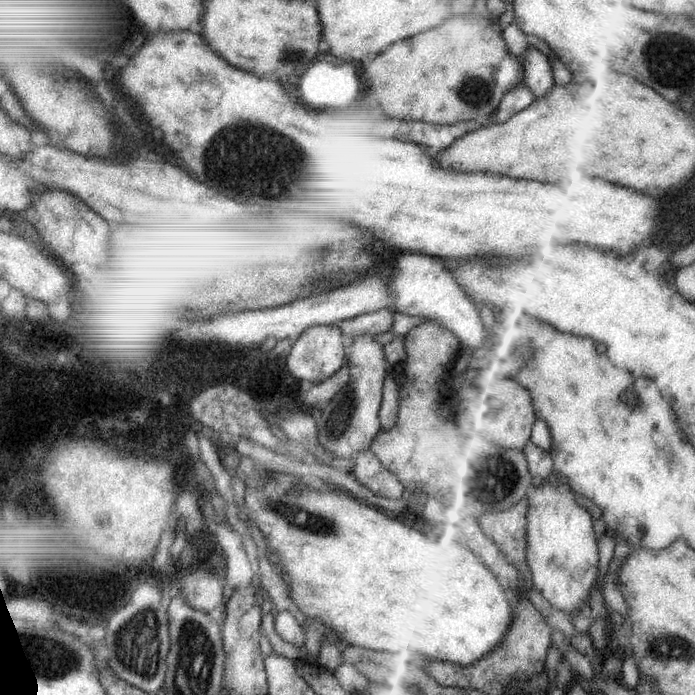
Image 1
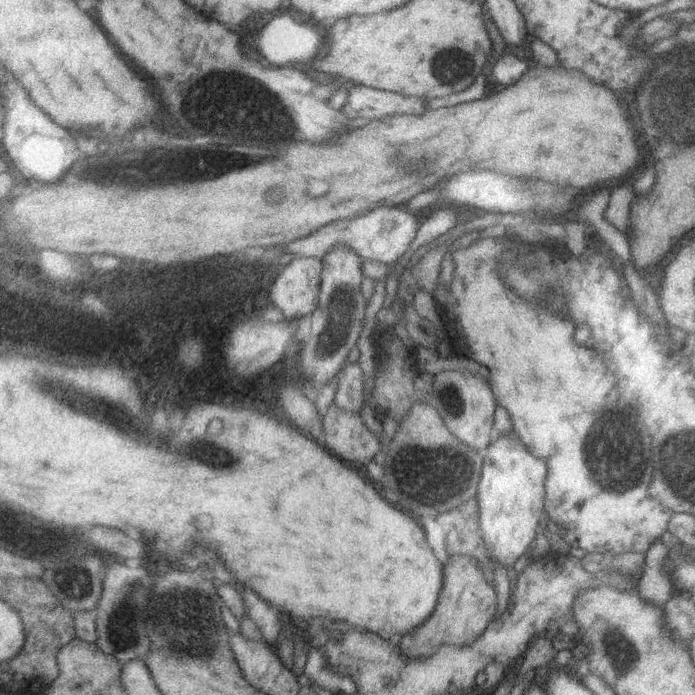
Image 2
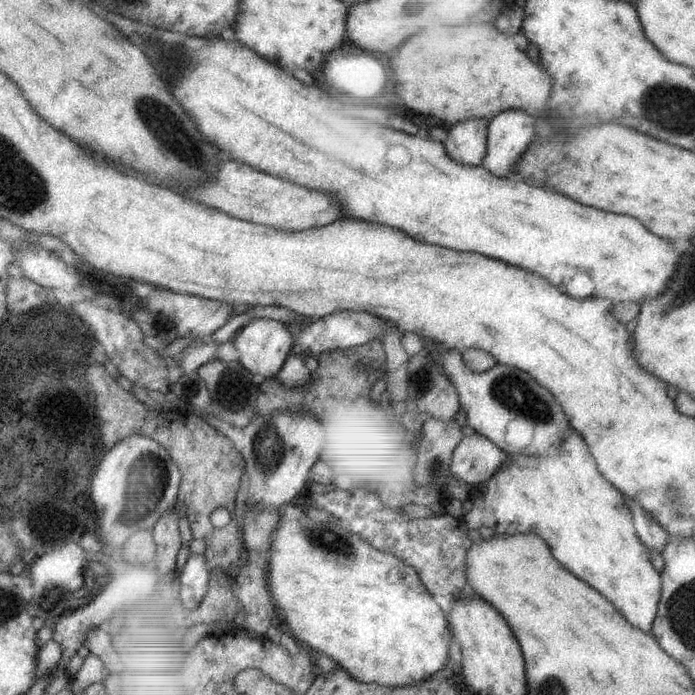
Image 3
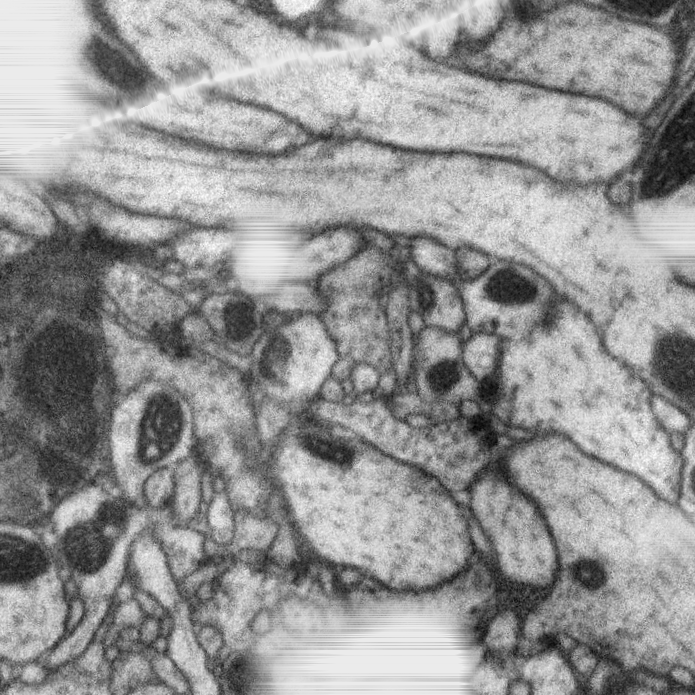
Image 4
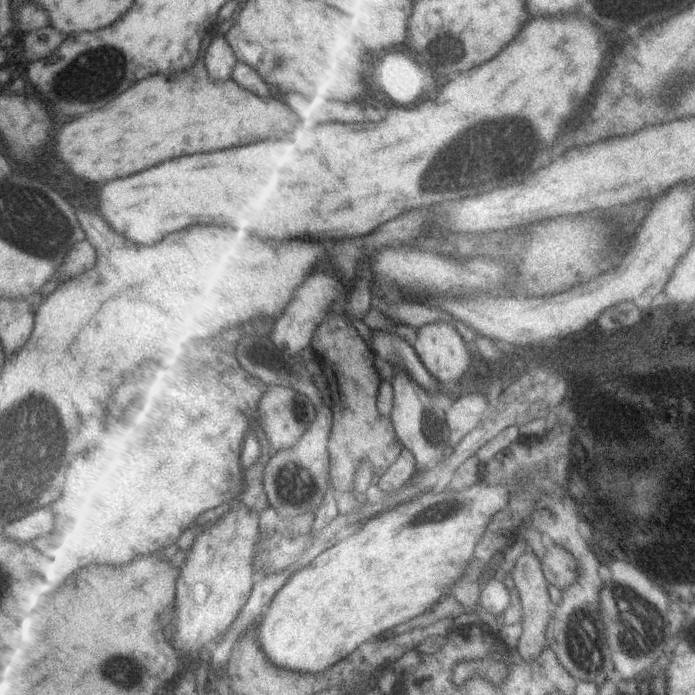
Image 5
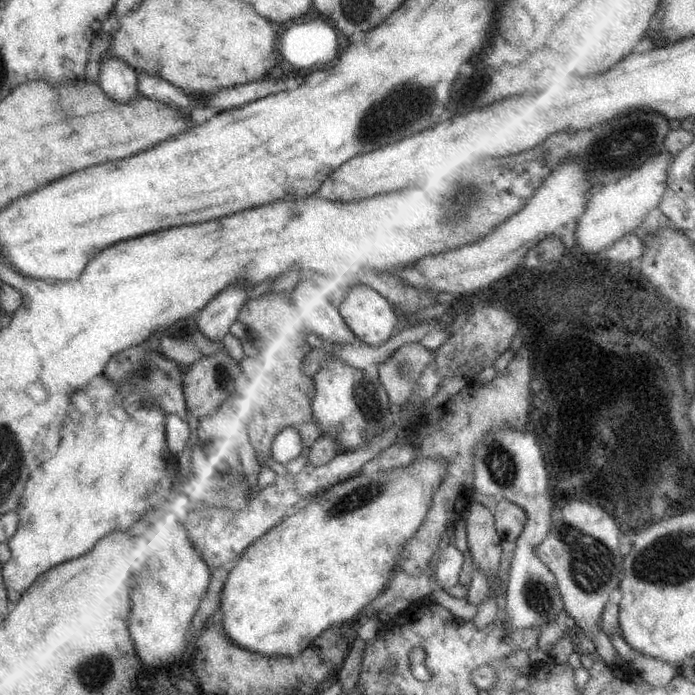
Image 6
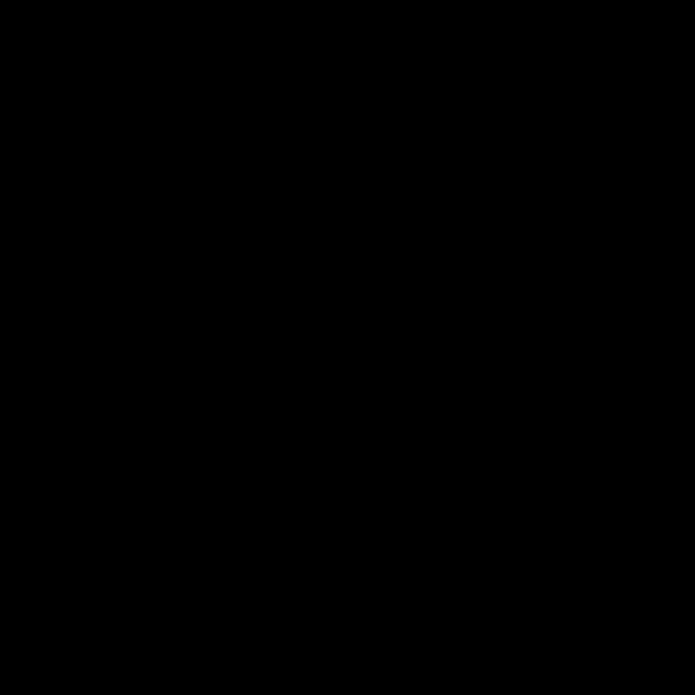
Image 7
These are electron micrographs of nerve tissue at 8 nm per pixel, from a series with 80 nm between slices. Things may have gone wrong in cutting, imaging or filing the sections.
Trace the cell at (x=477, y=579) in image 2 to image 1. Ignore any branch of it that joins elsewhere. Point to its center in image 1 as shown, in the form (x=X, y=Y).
(x=522, y=655)

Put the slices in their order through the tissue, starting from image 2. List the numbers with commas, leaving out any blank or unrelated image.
2, 1, 5, 6, 4, 3

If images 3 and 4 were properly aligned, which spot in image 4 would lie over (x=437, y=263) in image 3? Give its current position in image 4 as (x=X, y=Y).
(x=423, y=167)

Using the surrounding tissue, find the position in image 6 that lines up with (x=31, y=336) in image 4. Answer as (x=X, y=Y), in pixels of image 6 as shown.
(x=608, y=348)

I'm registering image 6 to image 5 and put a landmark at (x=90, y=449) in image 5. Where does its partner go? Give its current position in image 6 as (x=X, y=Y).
(x=47, y=460)

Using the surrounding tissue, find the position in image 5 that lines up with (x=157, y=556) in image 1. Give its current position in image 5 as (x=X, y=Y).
(x=606, y=535)

